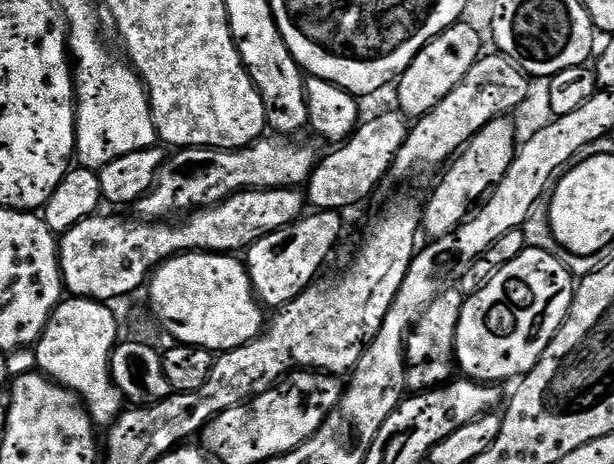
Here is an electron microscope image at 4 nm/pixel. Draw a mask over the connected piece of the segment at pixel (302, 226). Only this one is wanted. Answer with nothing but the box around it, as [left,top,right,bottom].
[244,210,343,307]

